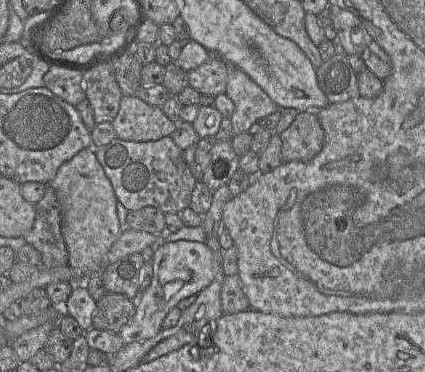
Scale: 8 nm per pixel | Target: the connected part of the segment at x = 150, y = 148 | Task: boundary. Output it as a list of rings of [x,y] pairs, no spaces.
[[[171,136],[145,142],[115,138],[105,146],[94,148],[116,198],[128,211],[153,206],[163,213],[180,213],[189,207],[197,180],[184,159],[183,150]]]

